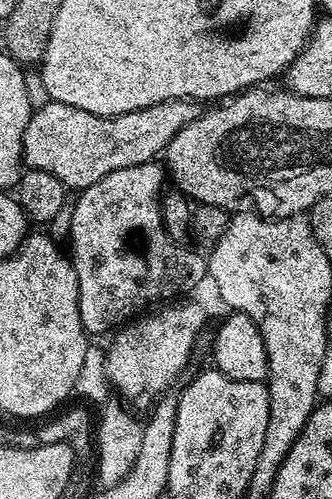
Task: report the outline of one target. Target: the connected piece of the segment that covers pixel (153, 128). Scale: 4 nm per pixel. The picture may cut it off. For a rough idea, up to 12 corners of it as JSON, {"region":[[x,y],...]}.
{"region":[[47,100],[22,160],[67,190],[155,160],[199,112],[165,101],[101,117]]}

